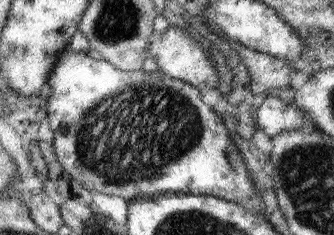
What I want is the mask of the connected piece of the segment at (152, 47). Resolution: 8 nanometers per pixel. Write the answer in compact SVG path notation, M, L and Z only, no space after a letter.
M170 25L169 29L164 33L151 33L149 45L147 45L147 55L149 57L151 55L156 60L158 69L163 74L171 76L173 79L185 81L185 83L191 84L199 91L204 89L219 90L219 77L215 62L210 59L207 50L203 49L202 43L195 41L189 33L183 32L182 29L182 27Z

